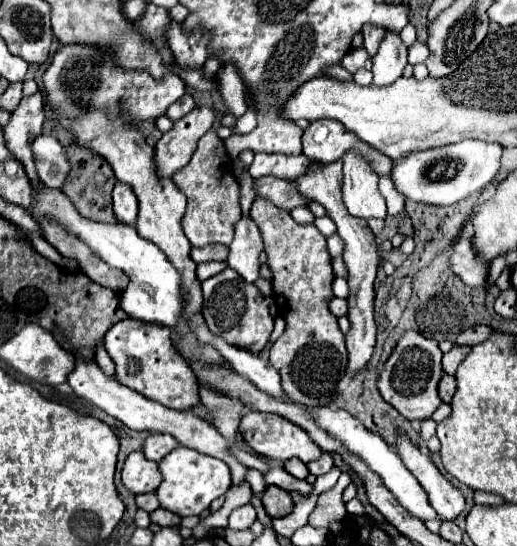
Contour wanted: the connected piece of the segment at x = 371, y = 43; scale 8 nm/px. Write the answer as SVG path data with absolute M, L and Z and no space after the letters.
M367 23L367 25L361 29L361 33L363 33L363 39L365 39L365 45L363 45L363 47L365 47L365 49L369 51L369 55L373 57L373 55L377 53L377 47L379 47L383 35L385 35L385 29Z

